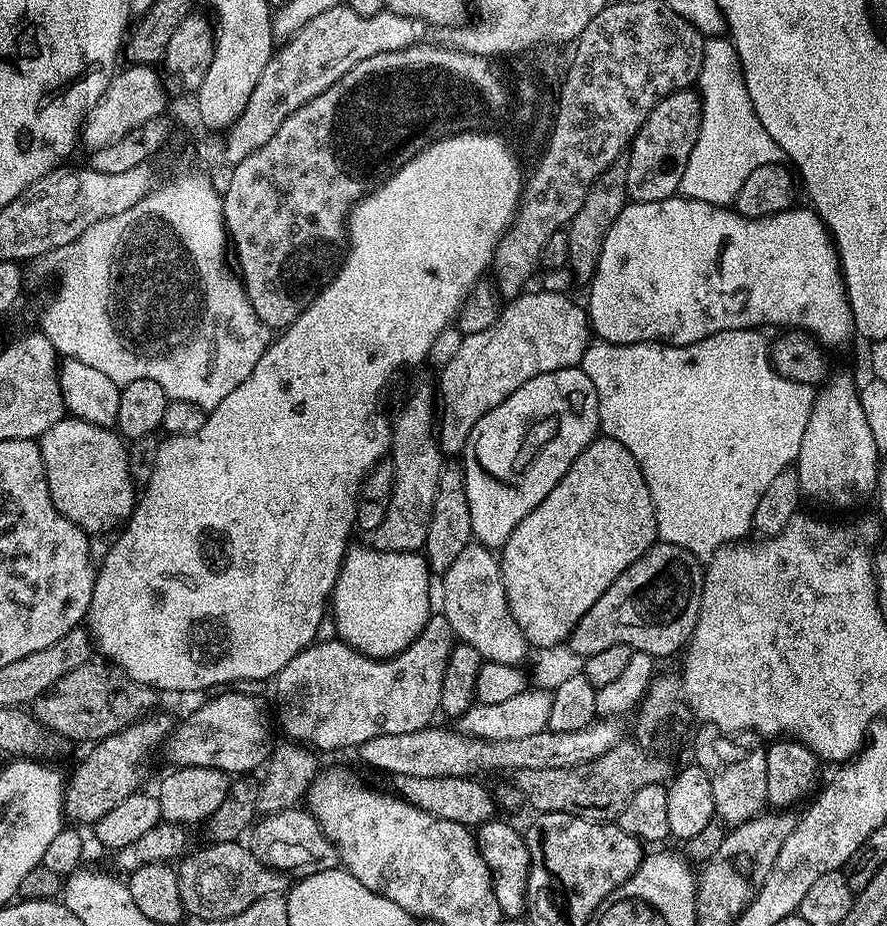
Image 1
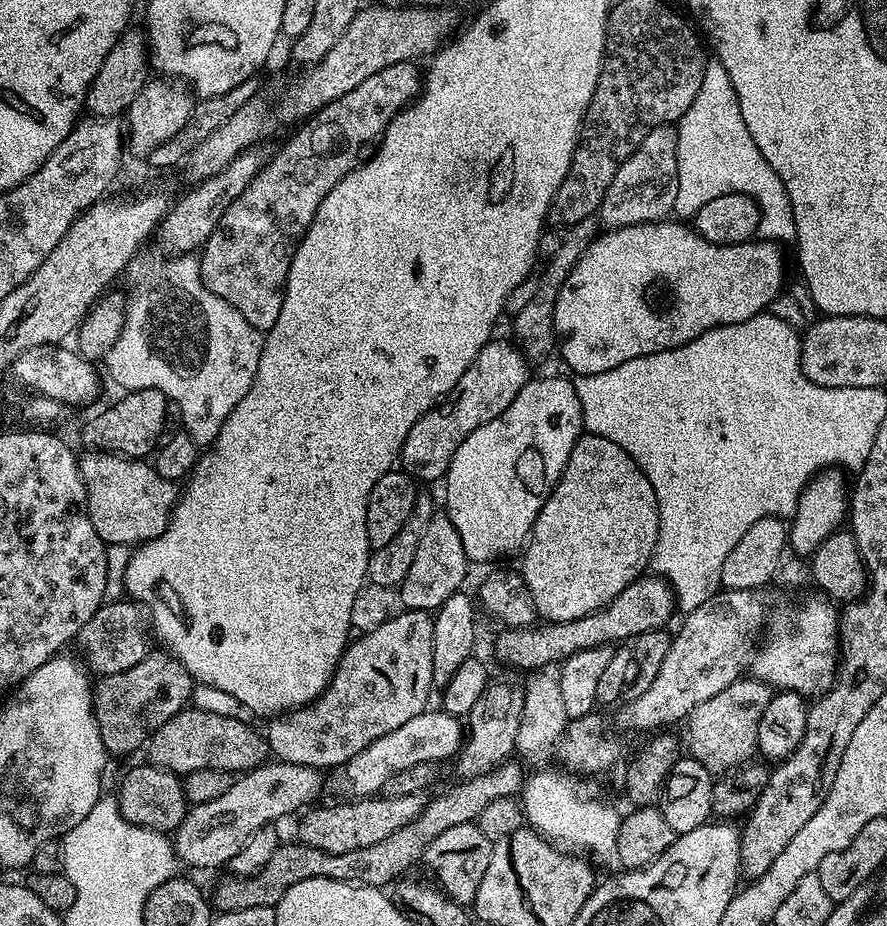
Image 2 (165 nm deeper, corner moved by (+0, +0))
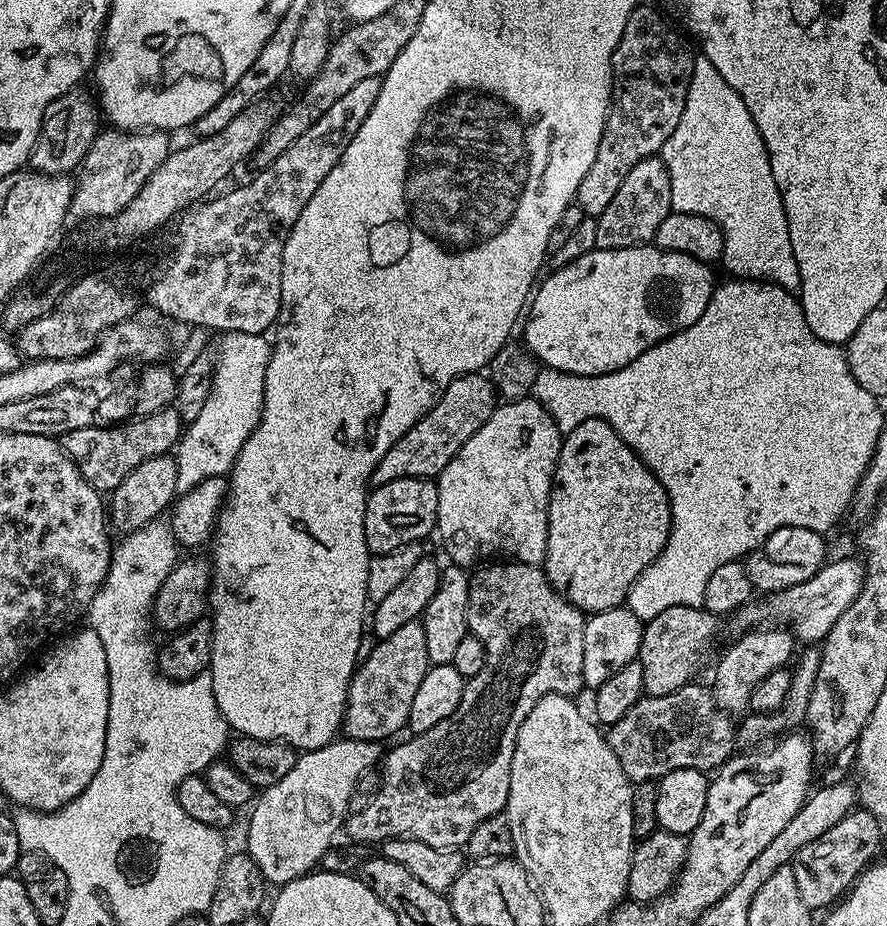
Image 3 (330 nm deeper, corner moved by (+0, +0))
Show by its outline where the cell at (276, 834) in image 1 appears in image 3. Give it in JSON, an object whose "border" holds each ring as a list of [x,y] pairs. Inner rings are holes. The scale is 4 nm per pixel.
{"border":[[[492,562],[487,566],[480,566],[475,573],[471,573],[468,585],[470,586],[470,602],[468,603],[468,630],[473,636],[477,636],[484,647],[484,665],[478,674],[474,674],[465,683],[462,702],[458,702],[458,710],[450,718],[435,724],[430,730],[418,732],[409,735],[404,748],[408,751],[408,760],[388,760],[385,759],[382,764],[382,775],[380,776],[380,789],[372,795],[372,800],[362,809],[361,812],[351,813],[346,820],[346,832],[348,836],[357,845],[376,844],[383,845],[386,840],[399,840],[407,838],[426,842],[426,846],[435,848],[454,848],[463,849],[468,843],[470,834],[478,826],[478,822],[486,822],[486,818],[501,815],[508,807],[508,796],[510,794],[510,762],[514,754],[514,746],[518,738],[518,730],[522,722],[526,722],[526,714],[534,710],[534,706],[542,697],[547,696],[549,692],[557,692],[560,696],[569,698],[575,697],[576,691],[584,688],[584,679],[582,678],[582,634],[584,633],[585,613],[575,608],[563,594],[558,592],[549,582],[544,574],[543,567],[534,564],[517,564],[515,562]]]}

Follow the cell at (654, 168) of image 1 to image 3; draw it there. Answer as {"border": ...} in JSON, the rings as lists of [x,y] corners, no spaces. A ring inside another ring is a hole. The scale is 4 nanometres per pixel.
{"border":[[[659,155],[648,156],[638,166],[622,178],[622,186],[618,186],[618,194],[610,201],[610,206],[595,217],[597,224],[597,248],[633,248],[636,244],[649,243],[655,237],[658,226],[662,226],[662,218],[672,211],[670,202],[670,176],[663,159]]]}

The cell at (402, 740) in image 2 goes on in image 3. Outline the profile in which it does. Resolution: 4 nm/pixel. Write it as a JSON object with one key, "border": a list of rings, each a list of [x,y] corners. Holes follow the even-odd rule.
{"border":[[[337,738],[321,748],[309,752],[301,751],[297,755],[294,766],[290,766],[290,774],[286,774],[282,782],[274,782],[274,786],[263,789],[255,797],[250,808],[252,817],[248,820],[246,851],[250,858],[254,858],[254,862],[258,862],[258,870],[262,870],[265,881],[269,885],[289,884],[300,876],[308,875],[319,865],[322,857],[333,847],[332,839],[335,838],[336,831],[339,828],[341,831],[349,815],[348,803],[354,794],[354,786],[358,778],[362,778],[362,774],[373,771],[381,763],[380,748],[381,745],[375,740]]]}

